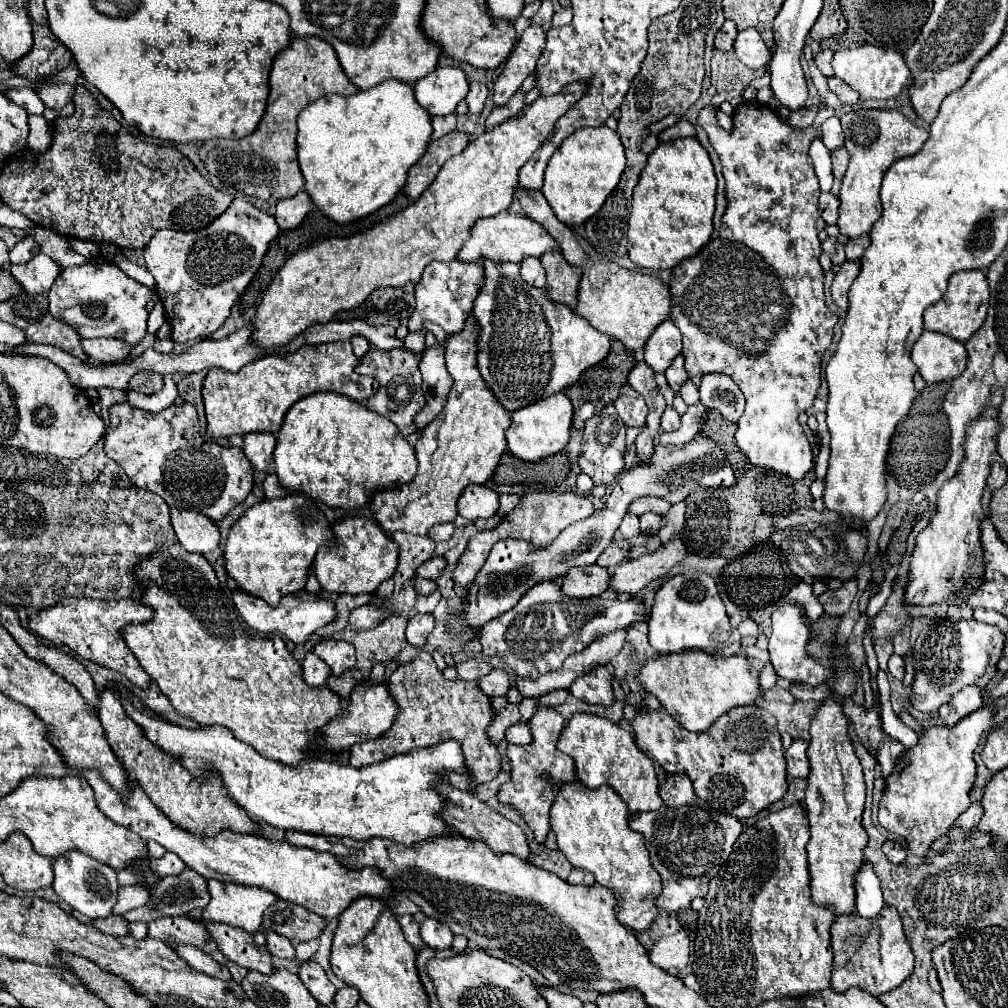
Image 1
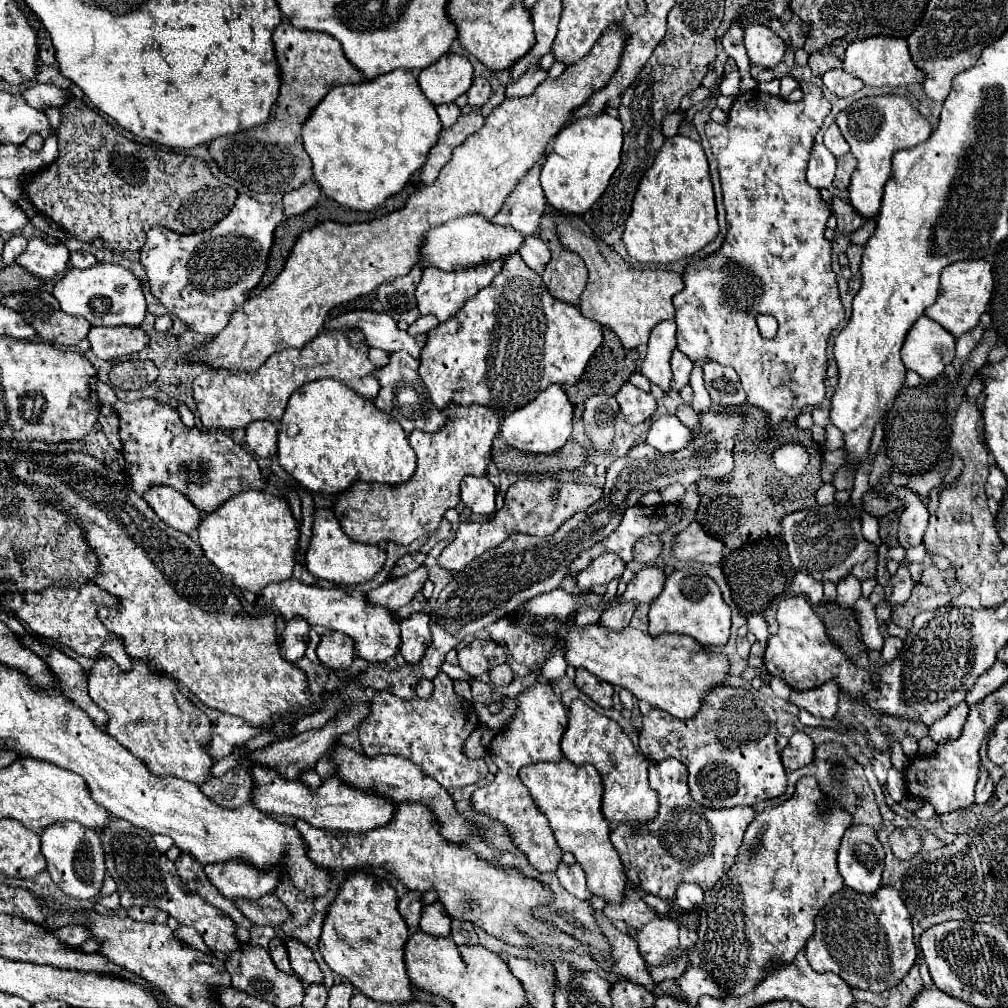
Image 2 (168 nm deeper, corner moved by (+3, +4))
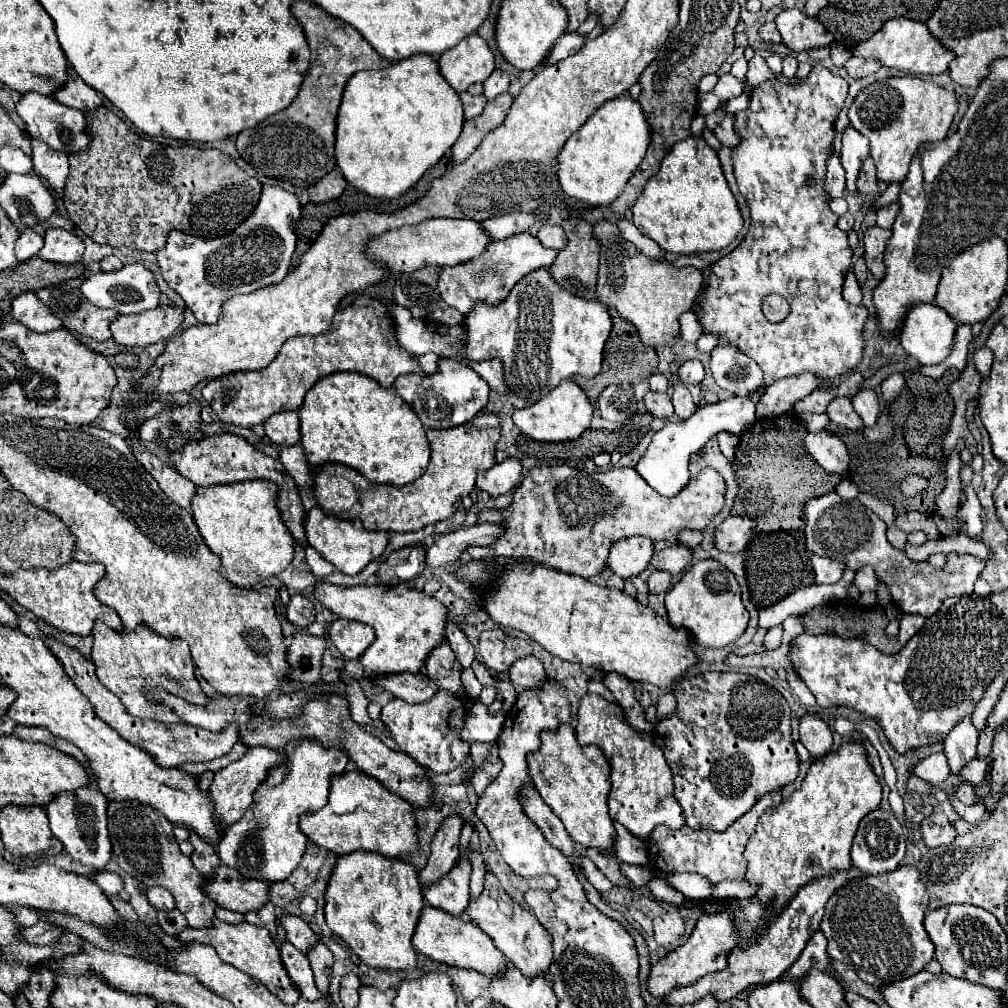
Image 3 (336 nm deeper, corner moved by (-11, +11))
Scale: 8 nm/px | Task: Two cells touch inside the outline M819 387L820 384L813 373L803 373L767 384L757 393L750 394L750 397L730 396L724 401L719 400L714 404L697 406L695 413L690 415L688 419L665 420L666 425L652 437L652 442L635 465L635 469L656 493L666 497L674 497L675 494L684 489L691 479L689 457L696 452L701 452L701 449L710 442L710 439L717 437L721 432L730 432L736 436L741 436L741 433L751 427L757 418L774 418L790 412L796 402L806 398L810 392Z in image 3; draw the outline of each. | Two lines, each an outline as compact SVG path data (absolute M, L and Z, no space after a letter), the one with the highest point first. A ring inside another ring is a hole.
M813 373L779 379L767 384L759 395L755 408L756 418L774 418L793 410L793 405L820 387Z
M759 389L757 393L750 394L750 397L730 396L724 401L719 400L714 404L697 406L695 413L685 420L665 420L666 425L652 437L648 449L635 465L636 471L656 493L674 497L684 489L691 479L689 457L692 454L701 452L704 445L707 445L710 439L717 437L721 432L730 432L741 436L745 429L757 421L755 408L762 392L763 389Z

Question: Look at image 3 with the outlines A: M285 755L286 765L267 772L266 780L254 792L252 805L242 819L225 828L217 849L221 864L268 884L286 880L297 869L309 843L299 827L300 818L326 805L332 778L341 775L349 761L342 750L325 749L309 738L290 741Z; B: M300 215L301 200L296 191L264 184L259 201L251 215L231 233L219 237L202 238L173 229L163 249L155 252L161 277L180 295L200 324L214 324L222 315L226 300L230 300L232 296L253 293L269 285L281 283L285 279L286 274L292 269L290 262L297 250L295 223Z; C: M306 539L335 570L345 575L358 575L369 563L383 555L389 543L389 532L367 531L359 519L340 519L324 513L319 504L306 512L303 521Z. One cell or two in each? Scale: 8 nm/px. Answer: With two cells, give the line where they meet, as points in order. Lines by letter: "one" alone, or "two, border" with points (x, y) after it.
A: one
B: one
C: one

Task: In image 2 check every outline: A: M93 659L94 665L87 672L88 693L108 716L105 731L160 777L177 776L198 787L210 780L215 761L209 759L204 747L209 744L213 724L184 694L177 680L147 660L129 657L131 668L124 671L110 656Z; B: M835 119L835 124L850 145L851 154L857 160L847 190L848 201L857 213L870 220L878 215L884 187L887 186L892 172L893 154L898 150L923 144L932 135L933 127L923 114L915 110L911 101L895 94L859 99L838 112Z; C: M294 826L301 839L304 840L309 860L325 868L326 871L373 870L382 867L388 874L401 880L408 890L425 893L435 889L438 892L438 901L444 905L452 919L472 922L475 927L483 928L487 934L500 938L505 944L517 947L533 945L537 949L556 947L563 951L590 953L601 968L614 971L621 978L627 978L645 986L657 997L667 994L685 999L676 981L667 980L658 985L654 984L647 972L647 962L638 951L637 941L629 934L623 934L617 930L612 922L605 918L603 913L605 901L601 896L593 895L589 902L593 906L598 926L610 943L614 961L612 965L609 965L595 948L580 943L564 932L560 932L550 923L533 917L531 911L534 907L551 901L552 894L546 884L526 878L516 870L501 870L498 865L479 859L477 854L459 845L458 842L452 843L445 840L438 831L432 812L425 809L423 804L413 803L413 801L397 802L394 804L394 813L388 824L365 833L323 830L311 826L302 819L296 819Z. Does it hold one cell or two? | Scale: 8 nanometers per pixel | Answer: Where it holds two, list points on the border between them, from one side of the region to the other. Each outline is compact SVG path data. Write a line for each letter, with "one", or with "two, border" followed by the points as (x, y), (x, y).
A: one
B: one
C: one

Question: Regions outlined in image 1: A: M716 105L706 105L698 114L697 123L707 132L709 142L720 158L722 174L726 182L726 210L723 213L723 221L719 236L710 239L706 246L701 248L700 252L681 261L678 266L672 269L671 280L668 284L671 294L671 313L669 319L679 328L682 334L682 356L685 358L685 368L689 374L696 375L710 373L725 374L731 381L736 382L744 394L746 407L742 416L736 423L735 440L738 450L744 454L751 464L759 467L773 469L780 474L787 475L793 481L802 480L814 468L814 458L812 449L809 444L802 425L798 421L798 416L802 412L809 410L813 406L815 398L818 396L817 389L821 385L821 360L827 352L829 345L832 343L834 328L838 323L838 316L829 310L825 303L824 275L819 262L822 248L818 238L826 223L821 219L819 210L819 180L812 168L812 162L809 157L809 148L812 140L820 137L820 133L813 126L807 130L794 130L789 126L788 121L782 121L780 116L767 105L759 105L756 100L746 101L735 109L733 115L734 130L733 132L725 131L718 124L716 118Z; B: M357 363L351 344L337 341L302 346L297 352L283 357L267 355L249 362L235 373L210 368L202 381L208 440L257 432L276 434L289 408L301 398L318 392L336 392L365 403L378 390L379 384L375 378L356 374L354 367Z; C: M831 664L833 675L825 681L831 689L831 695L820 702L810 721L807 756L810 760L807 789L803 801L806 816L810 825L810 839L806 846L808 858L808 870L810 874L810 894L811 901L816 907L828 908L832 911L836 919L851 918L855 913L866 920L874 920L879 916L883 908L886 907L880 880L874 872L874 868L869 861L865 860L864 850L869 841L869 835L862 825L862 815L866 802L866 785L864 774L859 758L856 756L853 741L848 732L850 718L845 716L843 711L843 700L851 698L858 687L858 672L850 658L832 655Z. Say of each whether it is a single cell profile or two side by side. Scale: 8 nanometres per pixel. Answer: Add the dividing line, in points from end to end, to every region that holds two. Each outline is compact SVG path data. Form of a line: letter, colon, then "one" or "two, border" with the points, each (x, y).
A: one
B: one
C: two, border (865, 860), (858, 869), (854, 881), (856, 912)

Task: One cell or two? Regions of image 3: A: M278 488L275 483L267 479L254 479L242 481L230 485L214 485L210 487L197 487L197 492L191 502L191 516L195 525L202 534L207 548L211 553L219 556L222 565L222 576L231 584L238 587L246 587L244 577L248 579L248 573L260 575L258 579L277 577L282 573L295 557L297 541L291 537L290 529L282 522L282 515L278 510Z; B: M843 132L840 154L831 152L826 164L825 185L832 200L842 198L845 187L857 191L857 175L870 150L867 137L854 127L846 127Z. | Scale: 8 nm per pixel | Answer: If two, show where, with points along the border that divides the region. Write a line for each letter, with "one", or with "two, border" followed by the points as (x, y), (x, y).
A: one
B: two, border (839, 155), (844, 172), (845, 186)

